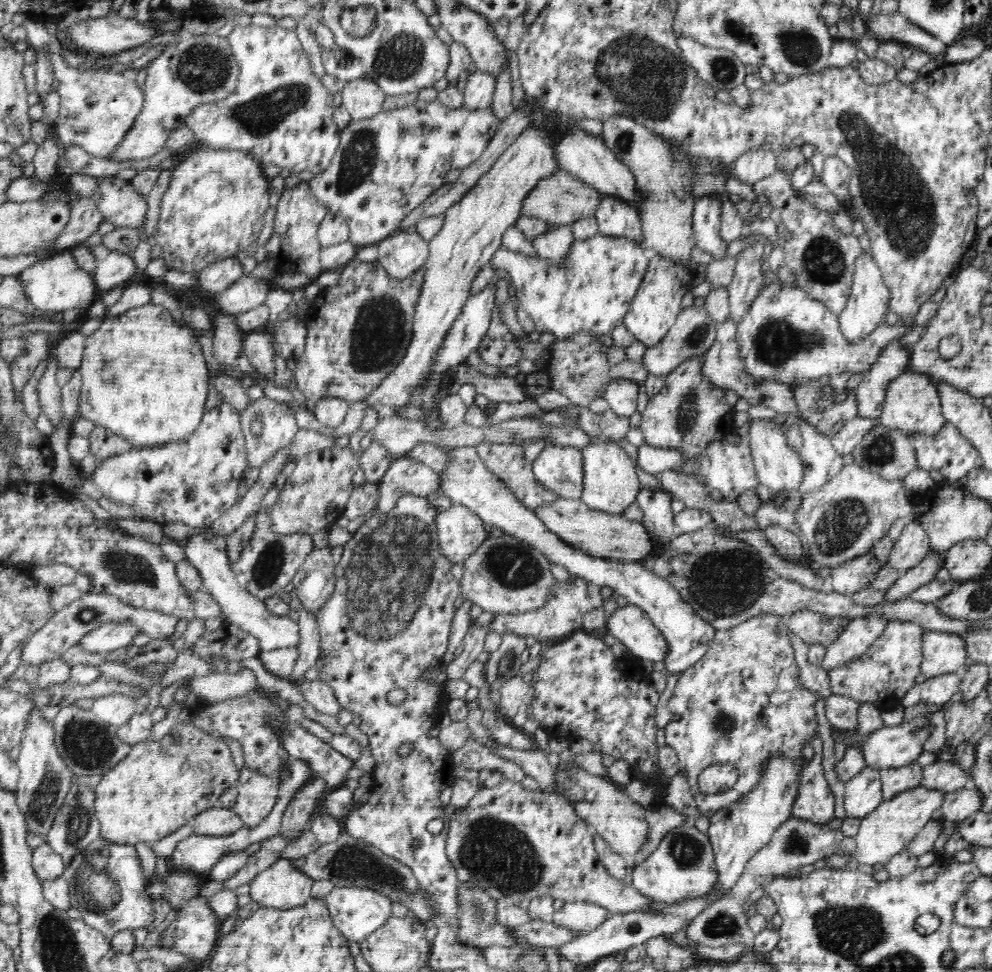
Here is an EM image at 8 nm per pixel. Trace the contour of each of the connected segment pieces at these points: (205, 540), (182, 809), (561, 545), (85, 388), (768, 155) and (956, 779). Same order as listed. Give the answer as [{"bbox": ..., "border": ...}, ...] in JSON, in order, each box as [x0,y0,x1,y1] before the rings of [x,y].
[{"bbox":[185,533,300,652],"border":[[[213,533],[192,535],[185,542],[185,560],[194,566],[203,581],[202,590],[209,593],[222,609],[226,624],[238,624],[245,632],[260,641],[260,652],[284,647],[296,647],[300,641],[299,625],[287,616],[270,613],[262,599],[251,596],[236,581],[226,552],[226,537]]]},{"bbox":[94,722,239,847],"border":[[[177,722],[162,739],[152,741],[145,738],[132,745],[132,750],[124,760],[106,774],[102,774],[100,784],[96,784],[94,789],[94,808],[100,821],[99,836],[113,844],[132,847],[141,842],[149,845],[157,843],[184,824],[190,824],[203,810],[214,807],[220,795],[227,788],[234,787],[238,778],[239,771],[234,765],[232,752],[223,739],[206,734],[191,722]]]},{"bbox":[439,447,717,674],"border":[[[454,447],[443,450],[449,456],[446,468],[439,474],[441,494],[450,498],[454,504],[464,505],[475,512],[486,524],[501,528],[506,534],[520,539],[530,547],[544,554],[551,563],[563,566],[570,575],[596,585],[608,587],[617,595],[626,598],[629,604],[640,607],[652,620],[668,641],[668,654],[664,663],[669,674],[689,673],[708,652],[717,630],[705,622],[693,608],[688,605],[679,593],[665,580],[651,572],[645,564],[626,562],[622,559],[602,559],[589,556],[579,548],[565,544],[558,535],[548,531],[542,519],[533,509],[524,506],[505,482],[498,480],[480,458],[476,447]]]},{"bbox":[78,304,210,448],"border":[[[144,304],[104,320],[93,334],[86,337],[79,369],[82,386],[78,414],[126,439],[133,448],[184,440],[198,428],[204,416],[210,372],[202,346],[194,330],[176,322],[162,305]]]},{"bbox":[730,148,777,188],"border":[[[768,148],[748,150],[736,160],[730,172],[740,182],[753,188],[756,181],[761,181],[777,170],[776,158]]]},{"bbox":[920,760,972,794],"border":[[[940,760],[922,768],[920,785],[928,789],[938,789],[944,794],[971,785],[972,773],[960,767],[958,763]]]}]

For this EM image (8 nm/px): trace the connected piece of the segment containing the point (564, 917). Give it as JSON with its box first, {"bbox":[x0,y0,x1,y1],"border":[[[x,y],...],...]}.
{"bbox":[552,902,610,936],"border":[[[565,902],[562,908],[552,914],[552,923],[578,931],[578,936],[580,936],[594,931],[609,915],[610,913],[605,908],[593,902]]]}

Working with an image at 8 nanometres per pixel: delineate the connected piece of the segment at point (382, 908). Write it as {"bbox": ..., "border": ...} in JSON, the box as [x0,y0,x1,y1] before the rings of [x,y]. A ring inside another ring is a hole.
{"bbox":[325,886,393,944],"border":[[[335,886],[325,896],[325,901],[327,902],[329,915],[332,917],[332,923],[349,943],[359,942],[360,944],[393,915],[392,901],[388,896],[370,887]]]}

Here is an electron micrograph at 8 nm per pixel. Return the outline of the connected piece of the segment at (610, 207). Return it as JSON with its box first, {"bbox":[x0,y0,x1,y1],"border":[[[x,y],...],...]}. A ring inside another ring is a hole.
{"bbox":[595,196,642,243],"border":[[[601,196],[595,220],[599,232],[612,238],[627,238],[642,243],[642,222],[639,212],[628,202],[614,196]]]}

